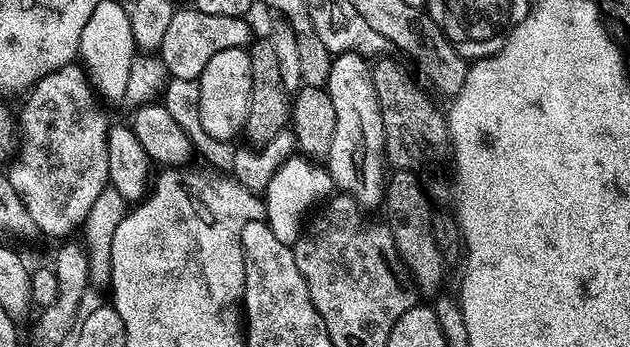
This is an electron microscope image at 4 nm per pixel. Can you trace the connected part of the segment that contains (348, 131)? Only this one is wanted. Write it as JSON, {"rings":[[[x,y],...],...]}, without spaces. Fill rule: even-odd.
{"rings":[[[346,51],[331,58],[325,88],[336,109],[336,134],[328,156],[328,170],[339,192],[349,193],[363,205],[381,204],[384,199],[382,150],[388,144],[382,110],[376,101],[376,89],[370,80],[371,64],[357,51]]]}

